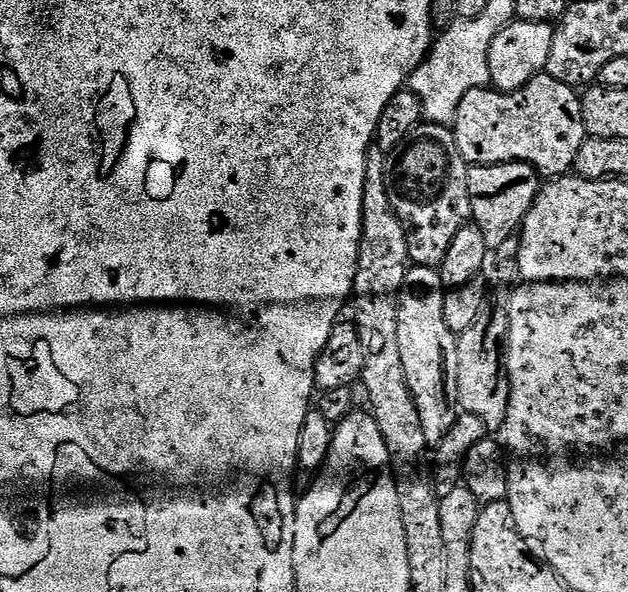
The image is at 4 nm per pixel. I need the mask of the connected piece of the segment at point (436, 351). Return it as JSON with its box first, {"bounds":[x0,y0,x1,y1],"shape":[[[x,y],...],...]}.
{"bounds":[396,265,460,444],"shape":[[[415,265],[418,274],[410,278],[410,290],[399,290],[396,344],[399,345],[400,362],[406,374],[407,390],[419,416],[419,424],[427,443],[436,444],[451,436],[458,393],[458,368],[460,365],[459,339],[448,328],[444,318],[444,285],[437,269],[426,274],[429,266]]]}

